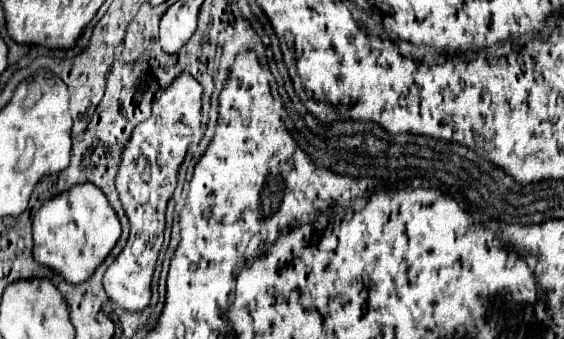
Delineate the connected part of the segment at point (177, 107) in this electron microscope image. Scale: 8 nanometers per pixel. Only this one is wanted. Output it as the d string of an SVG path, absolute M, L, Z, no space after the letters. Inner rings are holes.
M184 72L164 90L160 100L152 106L152 116L138 124L122 154L122 164L116 176L116 188L130 220L130 238L104 274L104 290L108 298L126 312L138 314L148 308L150 282L154 266L164 242L164 214L166 204L174 194L178 168L184 162L186 150L194 142L202 120L202 86Z

